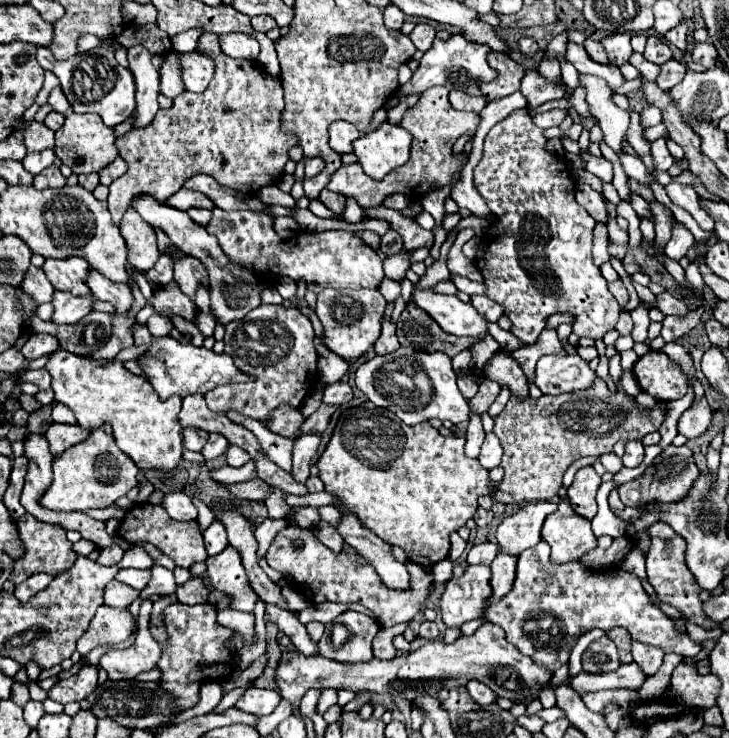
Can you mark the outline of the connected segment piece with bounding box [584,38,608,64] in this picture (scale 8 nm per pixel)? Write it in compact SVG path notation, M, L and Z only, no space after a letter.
M586 38L586 42L584 42L584 48L586 48L586 52L590 54L590 58L592 58L592 60L596 60L596 62L602 62L602 64L606 64L606 62L608 62L608 58L606 58L606 52L604 52L604 46L602 46L600 42L594 42L594 40Z

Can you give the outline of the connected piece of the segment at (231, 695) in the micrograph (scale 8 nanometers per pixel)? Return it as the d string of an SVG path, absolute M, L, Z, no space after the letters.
M240 688L240 690L232 690L232 692L228 692L222 700L220 700L220 704L212 710L212 712L222 712L222 710L228 710L228 708L232 708L234 704L236 704L236 700L244 694L244 690L246 688Z

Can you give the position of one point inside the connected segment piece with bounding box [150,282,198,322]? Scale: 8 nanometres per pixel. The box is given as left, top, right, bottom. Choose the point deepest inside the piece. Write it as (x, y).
(167, 300)

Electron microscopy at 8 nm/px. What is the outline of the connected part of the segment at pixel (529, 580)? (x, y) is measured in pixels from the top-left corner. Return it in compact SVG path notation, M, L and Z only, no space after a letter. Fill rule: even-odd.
M538 542L538 546L518 556L516 582L498 604L486 610L486 620L498 624L506 632L508 642L518 646L522 654L534 658L534 662L542 662L550 674L568 662L578 638L592 628L610 630L624 626L636 642L654 644L664 652L676 652L680 656L696 656L702 650L702 644L696 644L686 634L678 634L672 620L656 612L636 574L618 566L586 570L580 562L552 564L546 542ZM540 612L552 614L552 628L536 628L536 614Z

